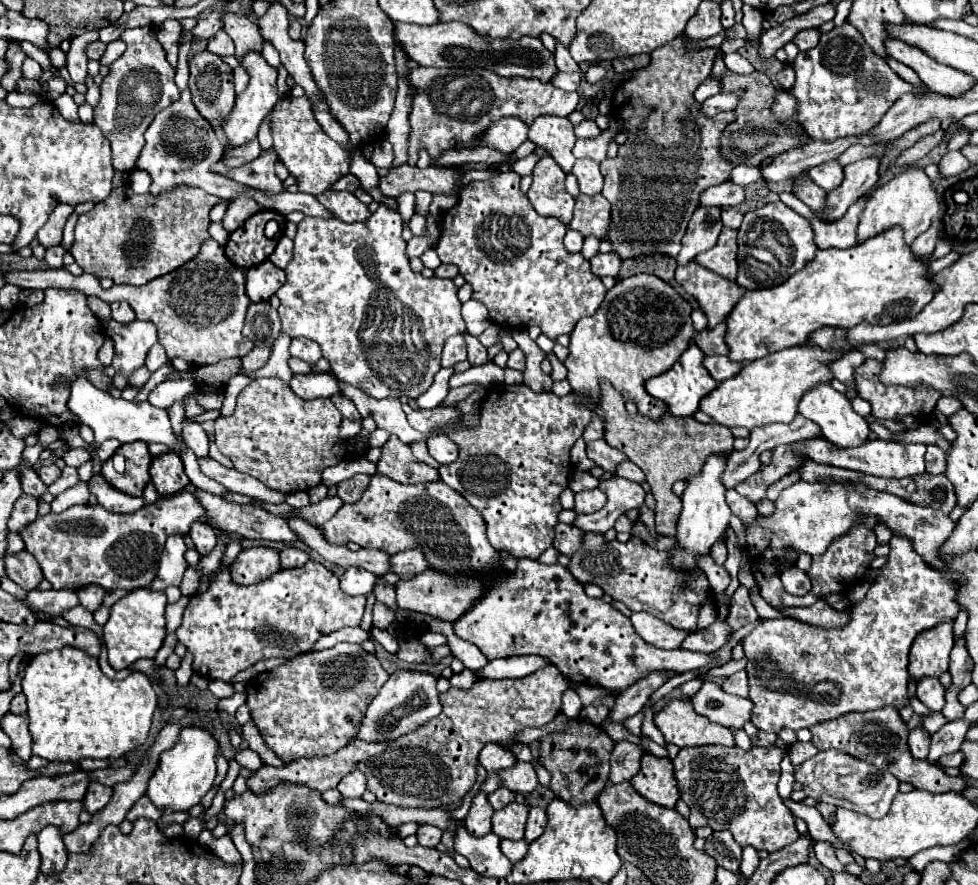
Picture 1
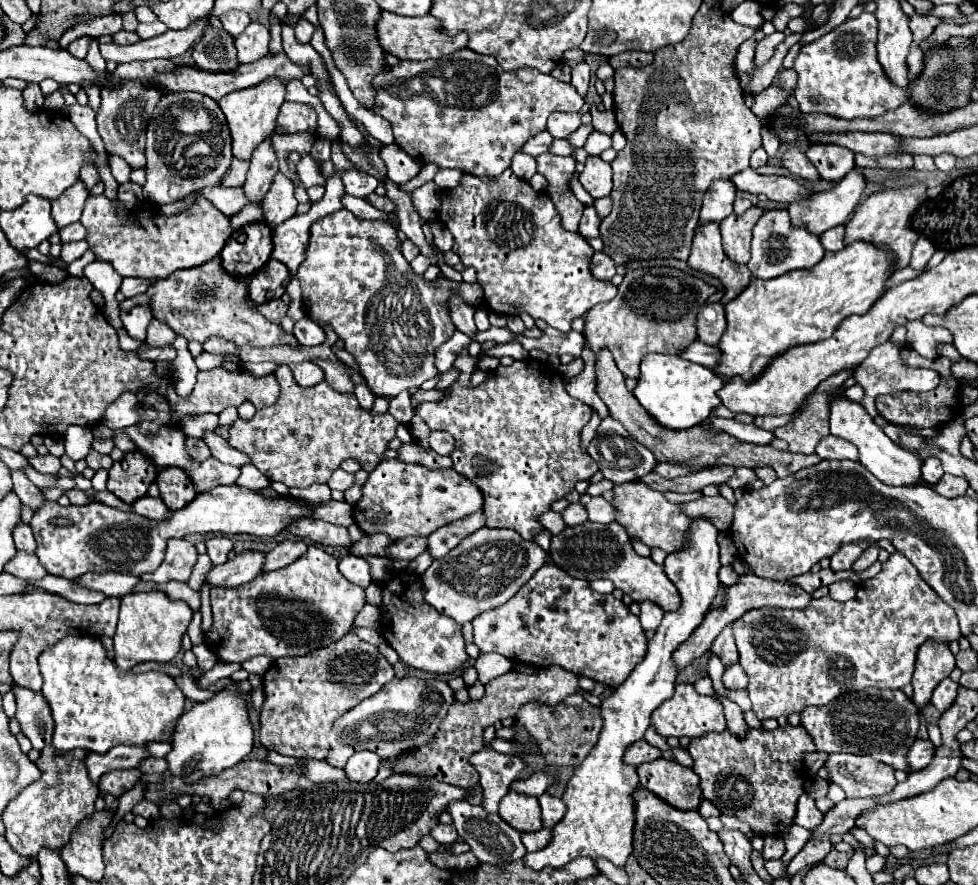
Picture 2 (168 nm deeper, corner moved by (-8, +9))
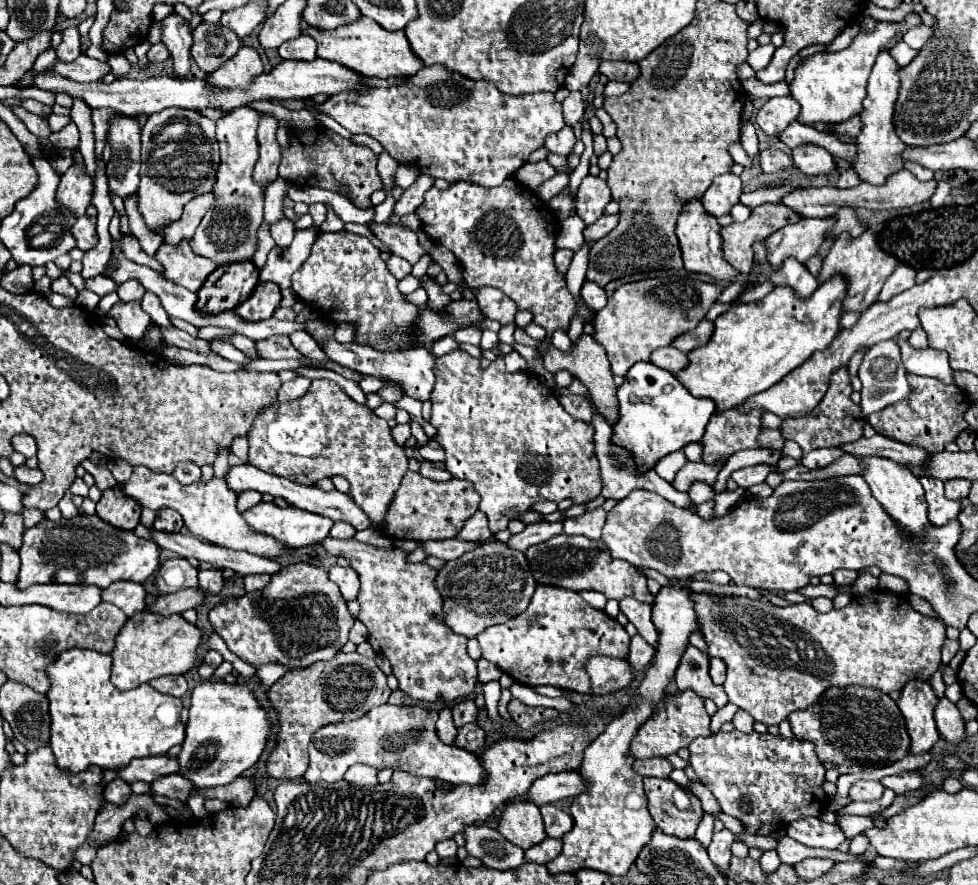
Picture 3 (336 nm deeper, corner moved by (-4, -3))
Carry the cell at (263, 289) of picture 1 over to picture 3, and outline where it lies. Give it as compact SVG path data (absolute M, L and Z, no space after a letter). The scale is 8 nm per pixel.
M260 282L248 300L238 304L236 314L244 320L264 320L270 318L272 312L280 306L282 294L274 282Z

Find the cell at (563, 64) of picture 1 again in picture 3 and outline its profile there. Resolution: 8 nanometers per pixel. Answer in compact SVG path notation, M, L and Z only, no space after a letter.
M580 90L570 92L570 96L562 102L562 106L564 106L564 120L566 120L568 126L574 126L576 122L582 120L586 104L584 104L584 98L582 98Z

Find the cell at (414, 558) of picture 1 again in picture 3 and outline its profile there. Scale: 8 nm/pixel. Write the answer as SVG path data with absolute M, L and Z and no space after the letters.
M476 512L474 516L470 516L470 520L466 520L466 524L462 526L462 532L458 532L458 540L490 540L492 532L488 528L488 520L482 512Z

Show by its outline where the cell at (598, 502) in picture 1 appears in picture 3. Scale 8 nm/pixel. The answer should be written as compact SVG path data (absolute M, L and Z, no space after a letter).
M594 508L590 512L584 512L582 516L576 518L566 518L564 520L564 532L566 534L580 534L592 540L598 540L602 536L602 526L606 522L606 512L602 508Z

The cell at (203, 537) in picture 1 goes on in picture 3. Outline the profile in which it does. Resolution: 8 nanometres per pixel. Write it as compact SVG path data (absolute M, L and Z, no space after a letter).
M216 568L200 570L200 588L206 594L218 594L222 590L222 584L224 584L222 570L216 570Z

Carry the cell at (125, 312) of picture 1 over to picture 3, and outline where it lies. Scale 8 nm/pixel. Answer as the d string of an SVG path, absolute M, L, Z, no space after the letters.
M128 280L128 282L122 282L122 284L118 286L120 302L134 302L134 300L142 300L144 294L146 294L146 288L142 288L142 284L138 284L136 280Z

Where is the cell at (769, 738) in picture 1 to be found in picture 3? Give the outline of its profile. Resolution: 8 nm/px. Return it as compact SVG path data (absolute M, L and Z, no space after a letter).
M738 710L732 722L734 722L736 730L740 730L740 732L746 732L748 734L748 732L754 730L754 718L748 712L744 712L744 710Z

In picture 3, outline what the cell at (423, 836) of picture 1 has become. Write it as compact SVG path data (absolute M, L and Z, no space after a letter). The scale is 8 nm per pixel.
M442 840L436 844L436 852L440 858L448 858L448 856L456 856L456 842L454 840Z

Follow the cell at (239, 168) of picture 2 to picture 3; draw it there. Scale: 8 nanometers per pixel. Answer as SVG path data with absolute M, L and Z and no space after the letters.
M208 192L208 194L202 194L202 196L196 196L194 200L190 200L186 206L184 206L184 214L180 220L176 220L174 224L170 224L166 228L166 234L164 234L164 242L166 244L178 244L180 240L184 238L192 238L198 224L202 222L202 216L208 212L208 208L214 206L214 194Z

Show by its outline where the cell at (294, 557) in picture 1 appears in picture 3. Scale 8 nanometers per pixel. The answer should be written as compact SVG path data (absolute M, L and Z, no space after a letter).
M250 574L244 578L244 588L246 588L246 592L252 592L252 590L264 588L268 582L270 582L270 576L266 576L266 574Z

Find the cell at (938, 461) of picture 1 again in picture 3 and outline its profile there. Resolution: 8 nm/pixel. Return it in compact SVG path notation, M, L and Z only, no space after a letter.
M922 476L920 484L926 490L926 502L928 502L928 520L936 526L946 524L948 520L956 518L962 510L962 506L954 500L948 500L944 496L944 482L942 480L930 480L928 476Z

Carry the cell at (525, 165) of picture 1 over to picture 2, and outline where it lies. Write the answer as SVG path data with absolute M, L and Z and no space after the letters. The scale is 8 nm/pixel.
M554 140L550 152L554 154L562 154L562 156L572 156L576 150L576 146L572 146L568 140Z

